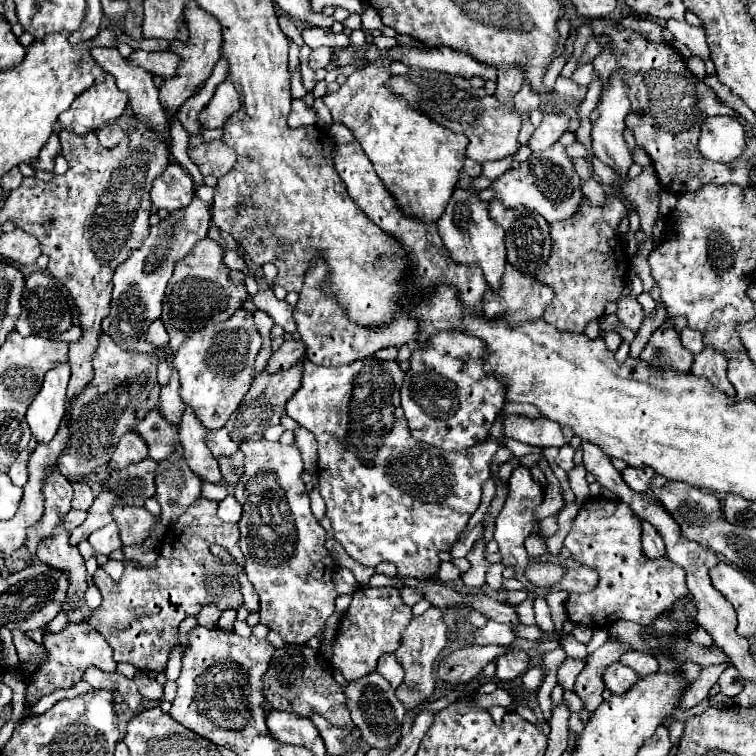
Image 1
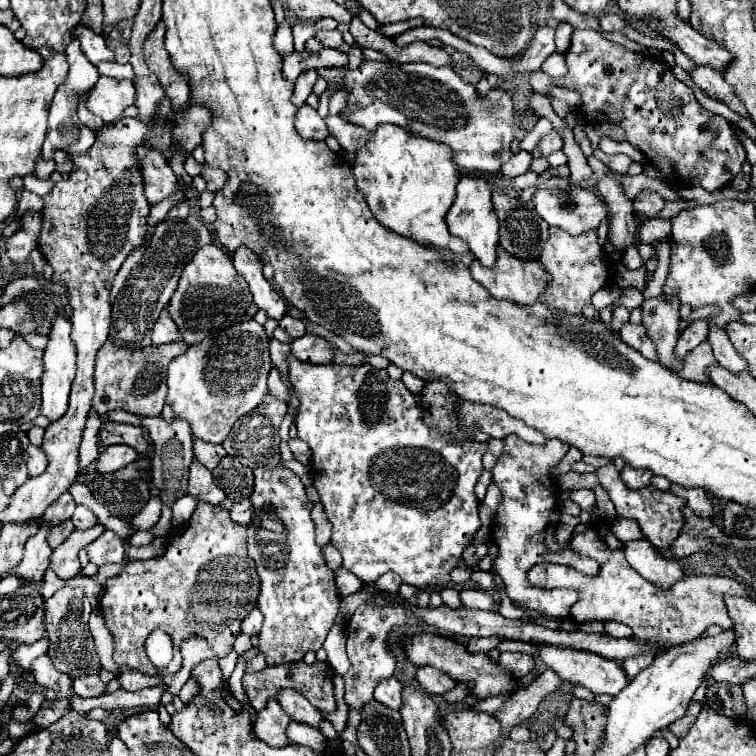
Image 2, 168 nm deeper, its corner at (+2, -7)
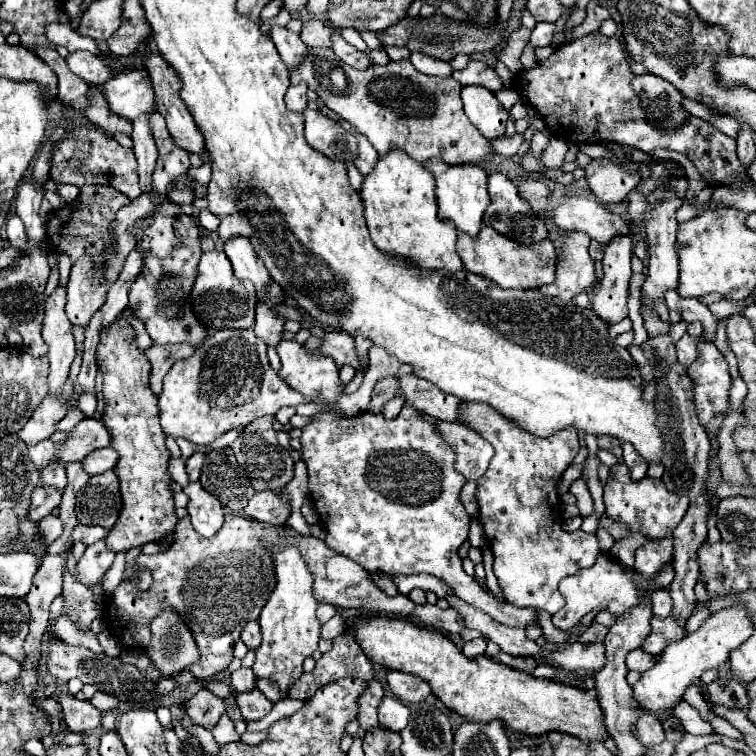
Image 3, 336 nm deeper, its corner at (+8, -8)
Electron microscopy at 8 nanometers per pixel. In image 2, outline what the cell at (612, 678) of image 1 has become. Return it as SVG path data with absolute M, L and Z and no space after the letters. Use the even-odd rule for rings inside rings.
M542 645L540 659L564 681L580 683L594 695L618 695L628 685L628 677L616 661L598 657L594 653Z

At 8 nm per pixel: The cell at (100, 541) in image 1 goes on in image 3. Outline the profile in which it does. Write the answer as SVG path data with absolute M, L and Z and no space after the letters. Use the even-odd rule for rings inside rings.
M104 540L88 546L86 552L84 552L84 556L76 564L78 580L84 586L98 584L102 580L102 576L106 574L106 570L112 566L112 562L114 562L114 552L110 552L106 548Z

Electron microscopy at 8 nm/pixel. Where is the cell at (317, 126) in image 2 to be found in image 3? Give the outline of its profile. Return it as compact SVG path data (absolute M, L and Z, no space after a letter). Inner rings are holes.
M306 110L306 140L308 144L336 162L352 164L358 156L358 138L350 130L338 124L338 120L320 114L318 110Z

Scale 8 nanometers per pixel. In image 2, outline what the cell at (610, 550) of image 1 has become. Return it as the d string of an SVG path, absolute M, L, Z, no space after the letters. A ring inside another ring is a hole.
M596 519L594 523L590 523L586 527L586 531L582 533L574 533L570 539L570 547L584 557L592 557L600 563L600 573L592 579L584 577L582 581L570 583L572 587L580 589L580 599L578 603L570 609L570 617L580 625L586 621L618 621L618 623L626 623L632 631L634 637L640 637L640 641L648 641L648 643L688 643L700 637L700 631L706 631L708 625L720 625L722 629L732 629L732 619L728 617L726 605L724 605L724 593L734 593L734 595L744 595L750 597L750 591L746 589L746 585L738 585L738 581L730 579L730 577L706 577L706 575L688 575L678 579L670 589L658 589L656 585L650 585L650 581L646 581L642 575L638 575L634 569L630 569L630 563L626 561L622 549L624 543L616 539L616 535L612 533L612 525L608 523L608 519Z

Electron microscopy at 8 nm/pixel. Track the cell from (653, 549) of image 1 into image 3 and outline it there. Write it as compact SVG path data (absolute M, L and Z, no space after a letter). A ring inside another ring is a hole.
M656 590L652 592L652 612L658 618L668 618L672 612L672 598L668 590Z

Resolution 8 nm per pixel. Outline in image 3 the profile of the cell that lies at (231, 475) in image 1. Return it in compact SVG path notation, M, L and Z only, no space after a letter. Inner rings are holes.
M230 446L206 452L206 460L200 472L200 484L204 486L204 490L216 496L228 512L242 510L248 498L252 498L254 494L254 488L246 472L236 462Z

